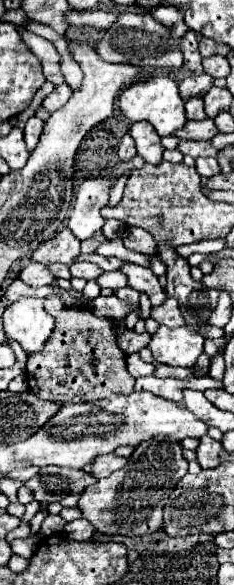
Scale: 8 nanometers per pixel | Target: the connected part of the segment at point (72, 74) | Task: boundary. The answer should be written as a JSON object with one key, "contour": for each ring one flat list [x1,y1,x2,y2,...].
{"contour":[[29,22,27,28,29,28,31,32,35,32,35,34,41,34,43,38,47,38,47,40,51,40,51,42,55,44,55,48,57,48,57,52,59,52,59,56,61,56,61,72,63,72,63,76,65,76,65,82,67,82,71,88,81,86,81,68,79,68,79,64,75,62,75,58,71,56,69,48,67,48,67,44,65,44,65,38,59,38,59,36,57,36,51,28,47,28,47,26,41,26,41,24,35,26,35,22]]}

